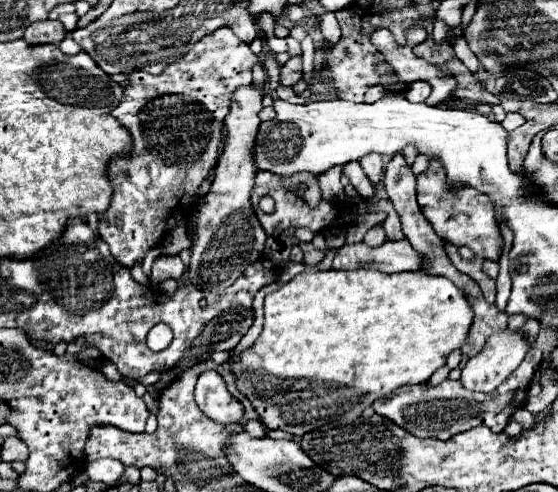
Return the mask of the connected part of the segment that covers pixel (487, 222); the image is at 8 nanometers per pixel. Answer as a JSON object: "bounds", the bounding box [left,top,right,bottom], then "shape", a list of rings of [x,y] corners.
{"bounds":[417,161,503,261],"shape":[[[433,161],[421,175],[417,175],[417,201],[423,215],[443,241],[449,241],[457,247],[467,245],[477,257],[499,261],[503,251],[503,235],[487,195],[475,191],[473,187],[461,187],[453,193],[443,179],[443,167]]]}

